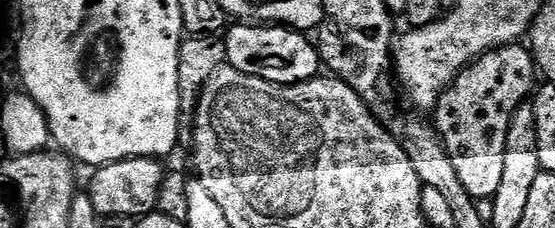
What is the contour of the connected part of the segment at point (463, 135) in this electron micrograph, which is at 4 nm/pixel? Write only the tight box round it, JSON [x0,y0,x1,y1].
[438,45,538,200]

